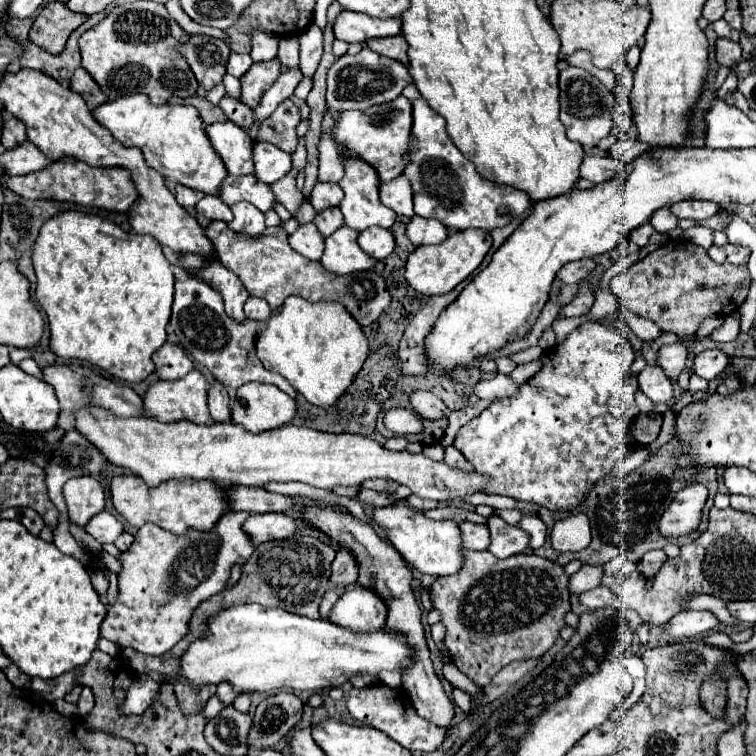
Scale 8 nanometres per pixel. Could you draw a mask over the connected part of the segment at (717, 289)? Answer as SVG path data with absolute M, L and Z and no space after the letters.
M688 240L688 246L668 242L632 264L612 280L618 302L642 318L652 320L660 330L692 336L708 316L728 316L740 308L748 296L750 274L746 266L716 264L702 246Z

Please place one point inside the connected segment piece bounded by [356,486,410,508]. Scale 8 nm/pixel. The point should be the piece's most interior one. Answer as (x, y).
(371, 497)

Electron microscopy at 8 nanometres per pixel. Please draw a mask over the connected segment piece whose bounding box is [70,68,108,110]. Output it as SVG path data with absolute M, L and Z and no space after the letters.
M78 68L72 76L72 82L70 82L70 88L74 92L78 92L90 110L94 110L96 106L104 104L108 98L104 96L104 92L100 92L100 86L96 84L96 80L92 80L92 76L88 76L88 72L84 72L84 68Z

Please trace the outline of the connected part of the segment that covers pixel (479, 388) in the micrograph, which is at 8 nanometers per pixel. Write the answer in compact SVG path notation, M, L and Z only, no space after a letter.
M500 372L492 380L484 380L474 386L474 392L478 398L492 400L492 402L512 398L518 394L518 390L520 390L520 384L516 384L508 374L500 374Z

